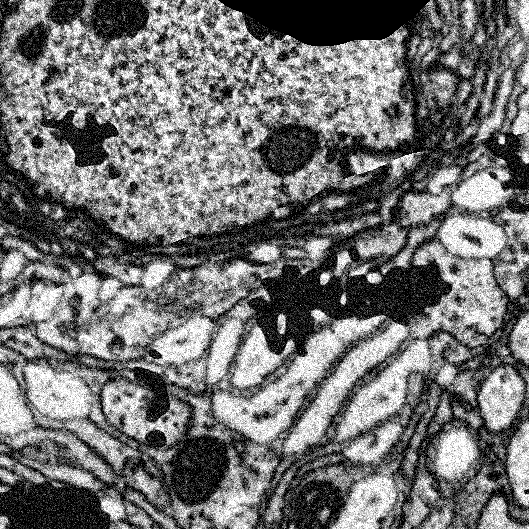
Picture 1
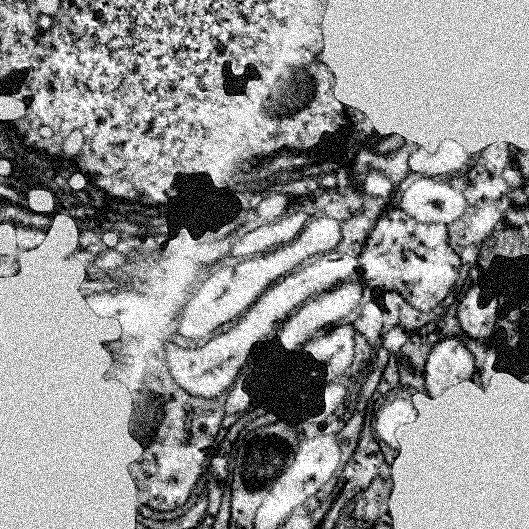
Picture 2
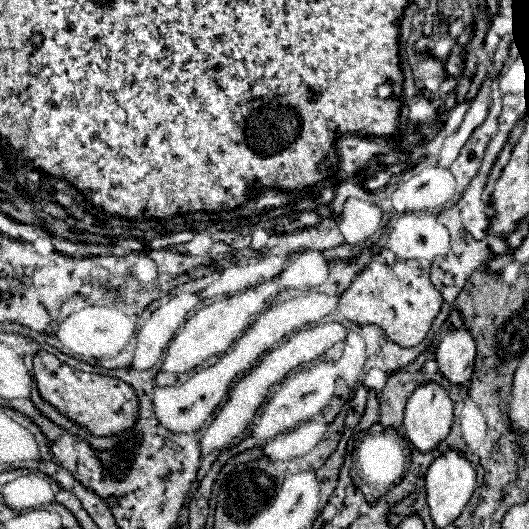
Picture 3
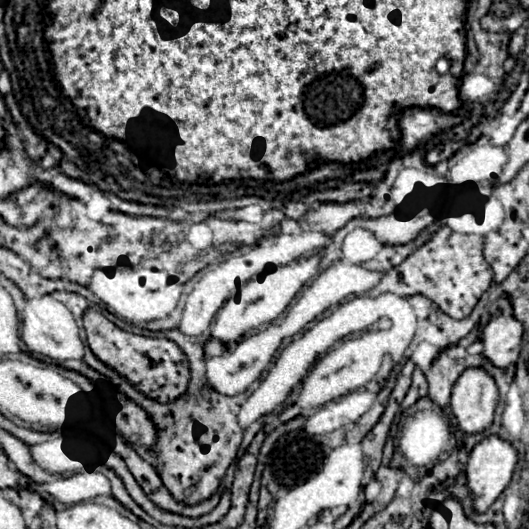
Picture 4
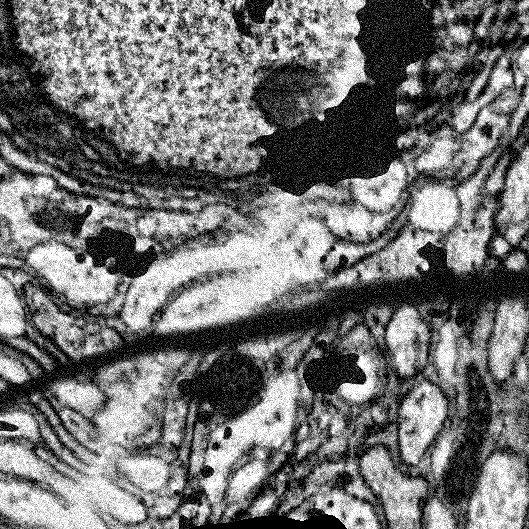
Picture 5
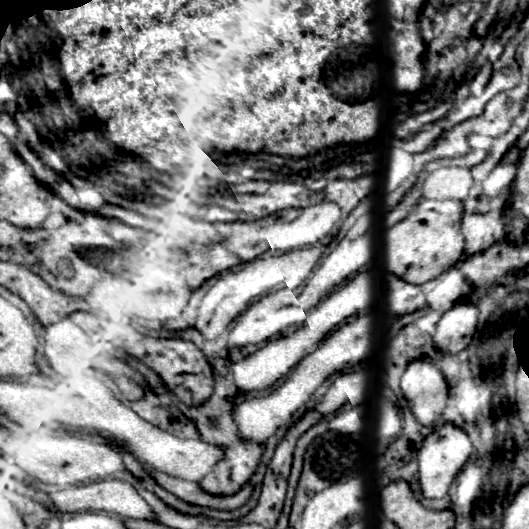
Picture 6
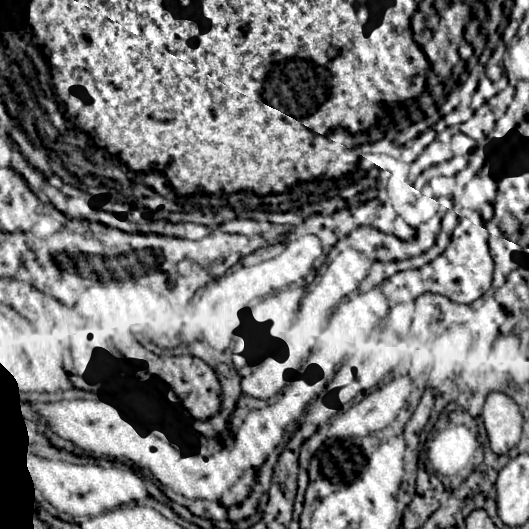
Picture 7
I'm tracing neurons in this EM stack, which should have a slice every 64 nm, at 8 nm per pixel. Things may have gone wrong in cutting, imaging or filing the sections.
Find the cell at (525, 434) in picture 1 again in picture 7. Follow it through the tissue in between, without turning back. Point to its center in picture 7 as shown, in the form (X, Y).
(517, 484)

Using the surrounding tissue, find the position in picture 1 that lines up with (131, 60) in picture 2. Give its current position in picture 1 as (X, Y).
(142, 104)

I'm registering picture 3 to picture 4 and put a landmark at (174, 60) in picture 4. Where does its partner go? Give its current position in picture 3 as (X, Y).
(114, 95)

